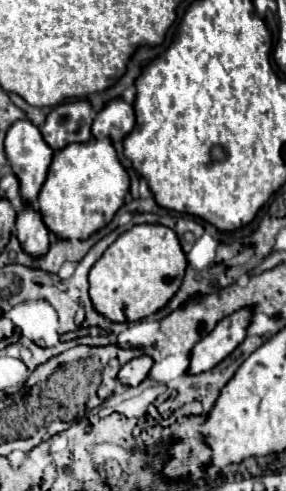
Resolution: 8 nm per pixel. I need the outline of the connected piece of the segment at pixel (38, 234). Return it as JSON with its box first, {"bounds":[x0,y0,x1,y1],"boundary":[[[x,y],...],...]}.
{"bounds":[16,206,50,258],"boundary":[[[24,206],[16,218],[18,240],[26,254],[40,258],[48,252],[50,246],[50,232],[42,222],[42,216],[34,206]]]}

